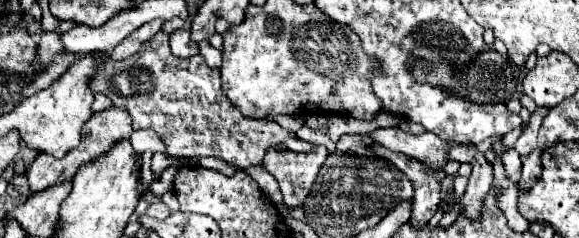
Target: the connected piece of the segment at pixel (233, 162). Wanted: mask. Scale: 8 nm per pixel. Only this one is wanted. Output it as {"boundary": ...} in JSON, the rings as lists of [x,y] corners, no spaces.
{"boundary":[[[158,32],[152,40],[144,42],[142,48],[126,60],[116,62],[110,58],[110,54],[100,54],[100,56],[102,56],[102,64],[90,82],[92,92],[104,92],[114,102],[114,106],[126,108],[132,116],[134,130],[152,128],[162,138],[170,156],[186,156],[186,158],[214,156],[228,162],[234,168],[250,168],[250,166],[260,166],[264,152],[276,144],[284,144],[288,150],[294,152],[308,152],[314,148],[312,144],[300,140],[294,132],[282,128],[274,120],[252,120],[242,116],[238,110],[234,110],[234,106],[222,94],[220,72],[208,68],[206,62],[202,62],[202,56],[174,58],[174,54],[170,54],[168,34],[164,32]]]}

